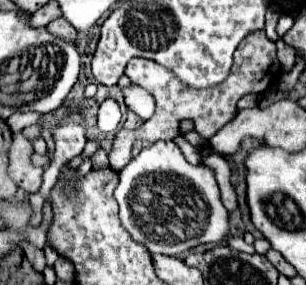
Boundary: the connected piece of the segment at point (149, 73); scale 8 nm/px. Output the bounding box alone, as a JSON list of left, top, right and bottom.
[109,30,281,170]

